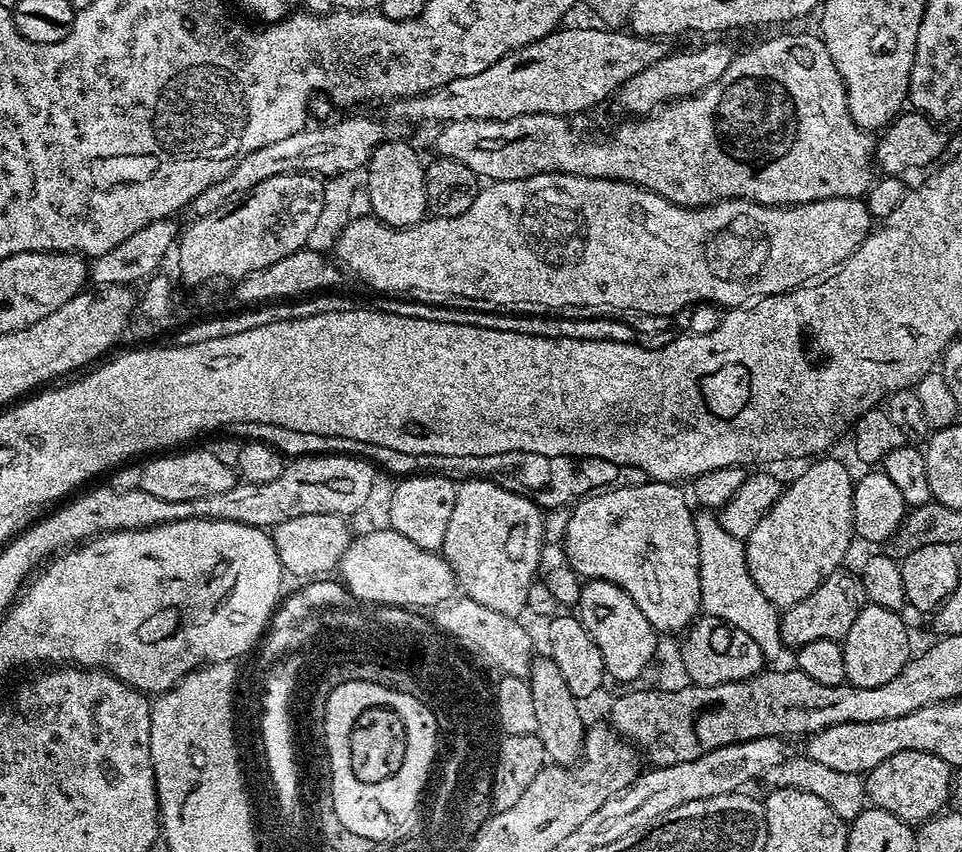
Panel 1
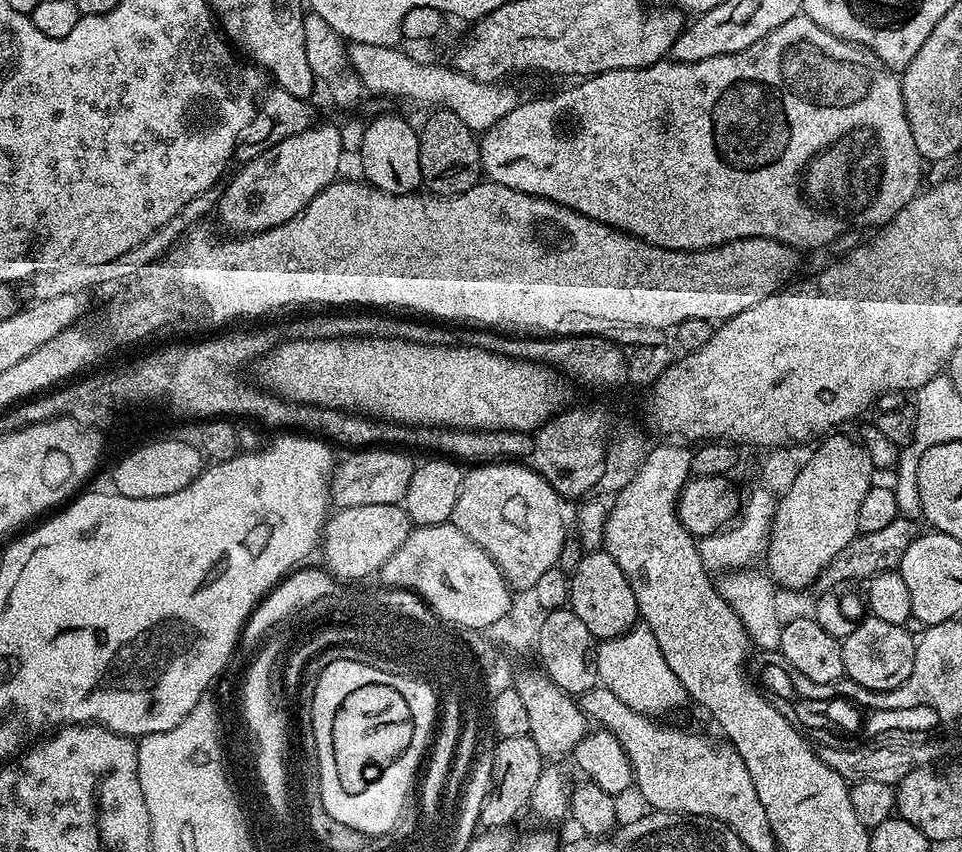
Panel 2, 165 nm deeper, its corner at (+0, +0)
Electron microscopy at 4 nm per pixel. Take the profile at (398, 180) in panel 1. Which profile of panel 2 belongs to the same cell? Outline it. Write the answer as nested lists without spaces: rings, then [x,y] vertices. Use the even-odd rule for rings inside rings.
[[[380,116],[377,120],[368,120],[365,137],[362,138],[360,150],[364,177],[367,183],[374,188],[380,188],[383,192],[389,192],[392,196],[410,196],[421,187],[422,166],[420,165],[420,138],[417,129],[411,128],[400,116]]]

